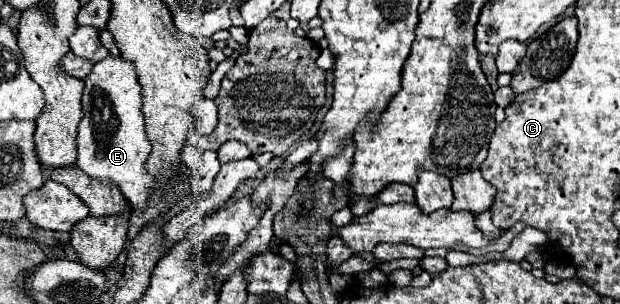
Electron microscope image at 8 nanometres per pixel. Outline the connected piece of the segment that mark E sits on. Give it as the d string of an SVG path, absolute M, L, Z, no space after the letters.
M106 56L98 64L94 64L92 72L84 78L84 94L82 94L82 106L84 106L84 118L78 126L78 168L84 170L90 178L108 180L112 186L116 186L122 196L128 200L128 204L134 210L142 210L150 202L154 178L150 178L146 170L146 158L150 156L150 140L144 132L144 114L142 114L142 92L138 84L136 70L132 62L126 62L122 56Z

